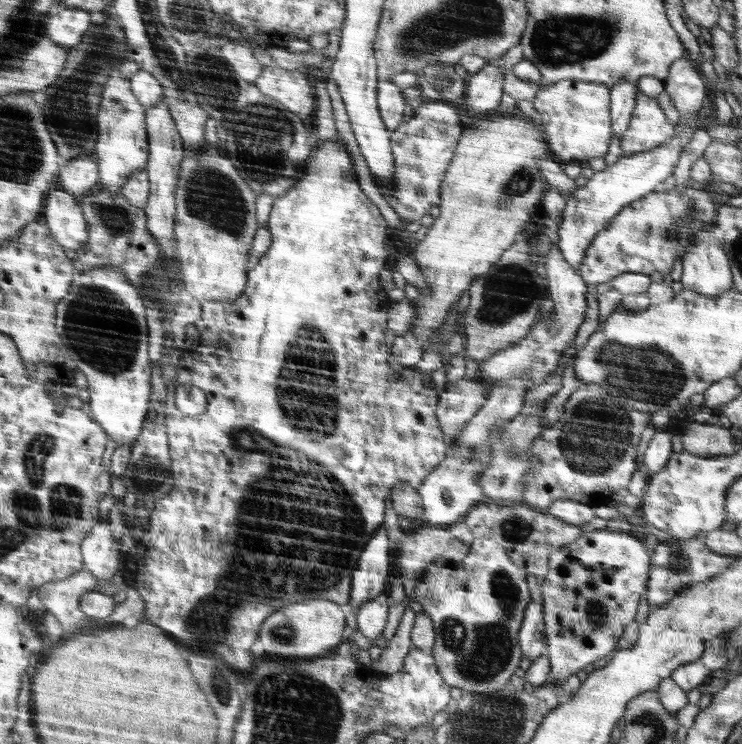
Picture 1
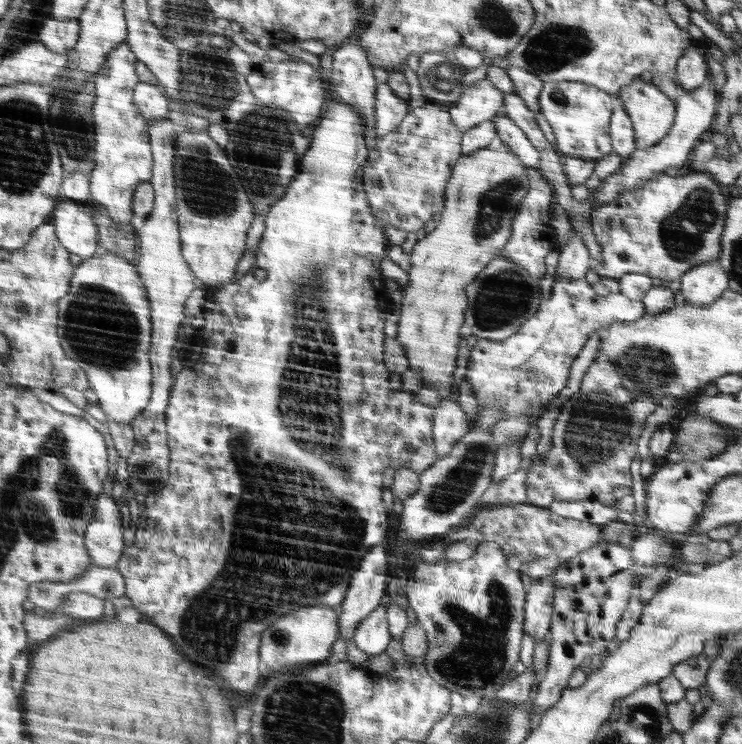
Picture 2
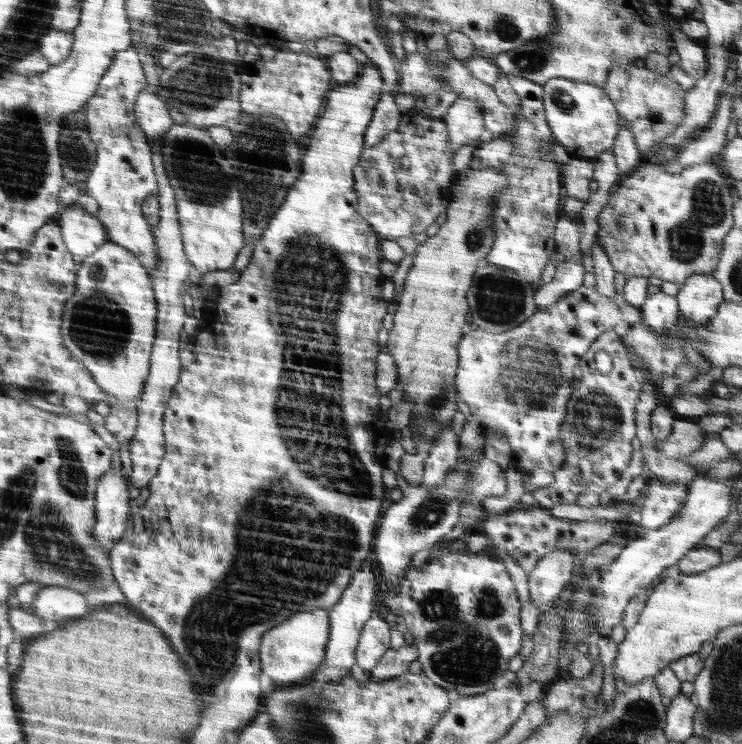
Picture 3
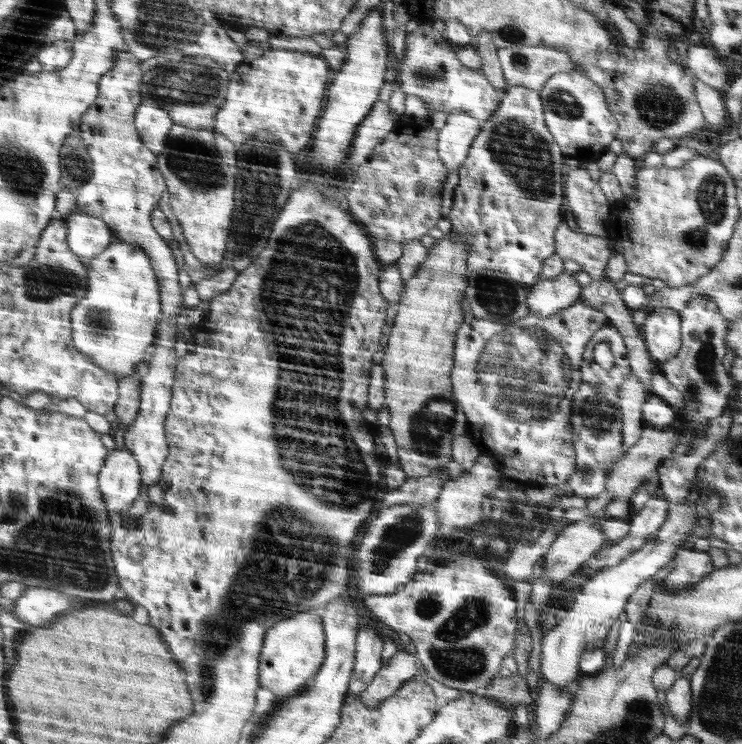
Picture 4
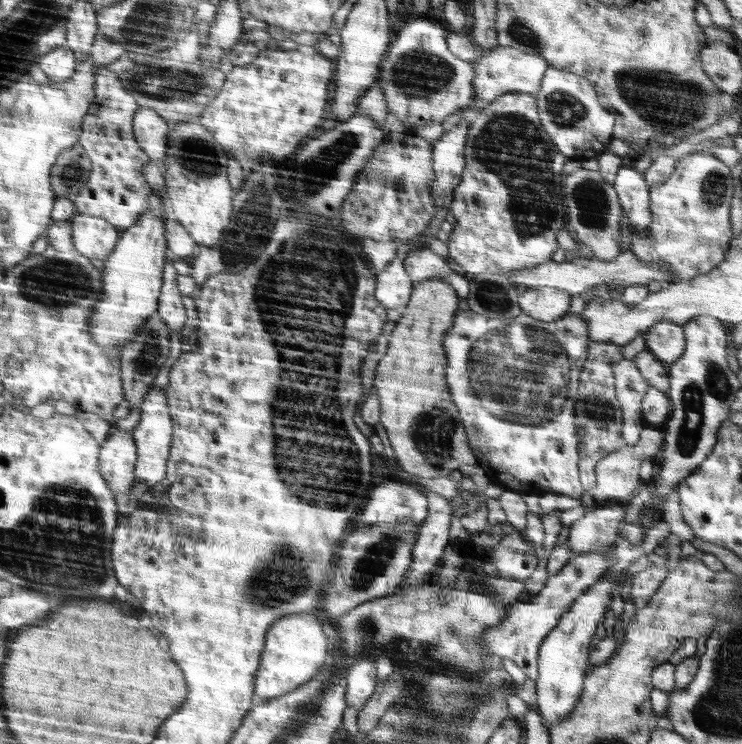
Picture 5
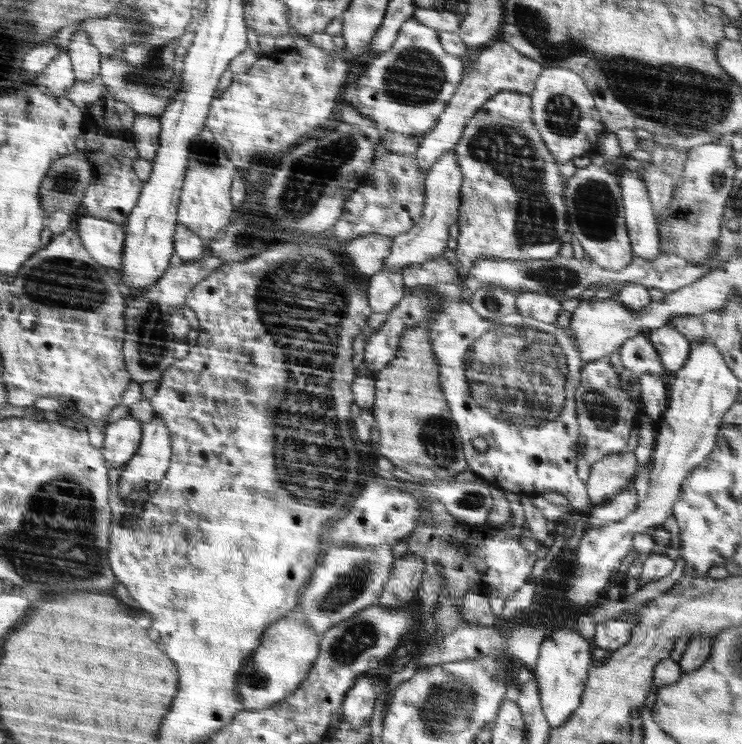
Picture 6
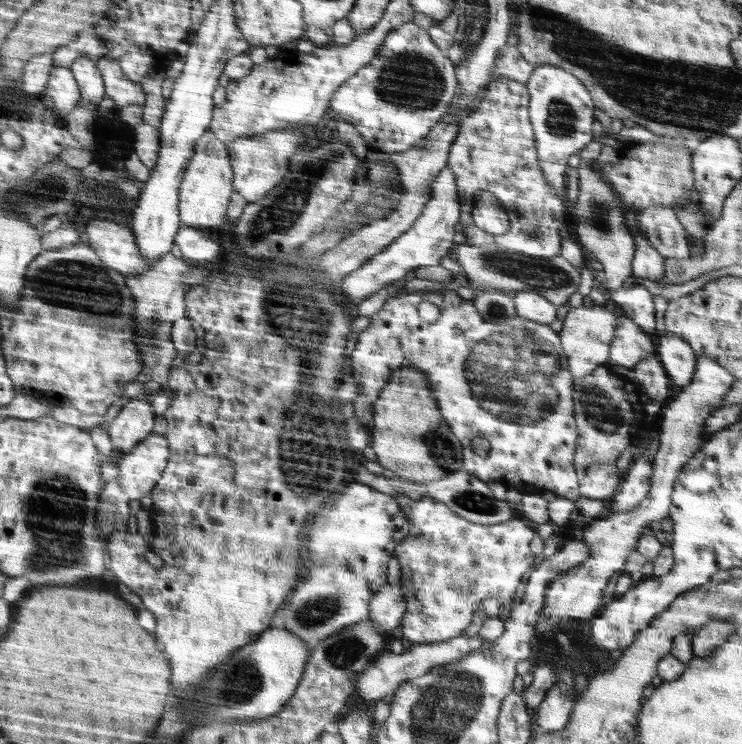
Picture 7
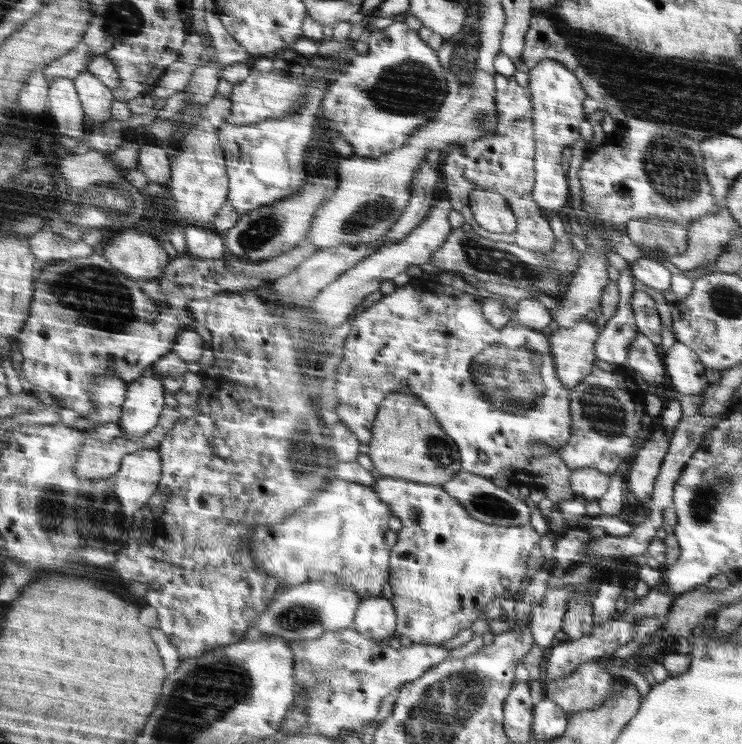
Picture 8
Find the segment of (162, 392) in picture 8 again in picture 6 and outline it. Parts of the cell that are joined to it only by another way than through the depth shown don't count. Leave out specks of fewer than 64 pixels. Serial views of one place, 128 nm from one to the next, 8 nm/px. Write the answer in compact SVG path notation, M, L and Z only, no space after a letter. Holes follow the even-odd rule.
M127 412L126 418L107 423L107 439L102 452L107 457L109 468L121 473L125 470L143 443L144 425Z

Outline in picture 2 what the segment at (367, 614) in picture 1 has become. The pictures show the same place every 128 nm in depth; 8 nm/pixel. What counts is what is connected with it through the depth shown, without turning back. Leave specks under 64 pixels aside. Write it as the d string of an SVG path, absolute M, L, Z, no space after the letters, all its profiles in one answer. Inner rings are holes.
M379 606L356 628L353 636L356 646L368 655L385 652L390 643L391 635L387 621L387 608Z

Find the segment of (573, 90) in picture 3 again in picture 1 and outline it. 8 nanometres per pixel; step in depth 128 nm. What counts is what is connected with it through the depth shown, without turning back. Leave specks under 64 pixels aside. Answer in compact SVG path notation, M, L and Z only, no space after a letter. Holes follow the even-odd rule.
M562 80L548 84L534 97L534 108L538 111L538 123L550 154L557 161L588 162L602 158L611 148L610 132L610 90L602 84Z

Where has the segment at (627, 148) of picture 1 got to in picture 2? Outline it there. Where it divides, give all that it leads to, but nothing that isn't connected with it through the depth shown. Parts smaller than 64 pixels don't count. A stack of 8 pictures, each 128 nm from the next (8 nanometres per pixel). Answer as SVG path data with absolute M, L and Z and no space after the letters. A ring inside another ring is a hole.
M640 76L617 94L633 123L636 149L655 147L668 135L674 118L674 102Z

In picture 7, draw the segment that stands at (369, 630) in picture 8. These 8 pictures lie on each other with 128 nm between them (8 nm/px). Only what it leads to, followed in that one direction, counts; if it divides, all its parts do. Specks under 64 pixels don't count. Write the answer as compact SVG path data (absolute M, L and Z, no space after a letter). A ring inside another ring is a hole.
M386 583L374 593L369 603L368 620L380 632L397 632L406 611L406 598L402 592L402 584Z

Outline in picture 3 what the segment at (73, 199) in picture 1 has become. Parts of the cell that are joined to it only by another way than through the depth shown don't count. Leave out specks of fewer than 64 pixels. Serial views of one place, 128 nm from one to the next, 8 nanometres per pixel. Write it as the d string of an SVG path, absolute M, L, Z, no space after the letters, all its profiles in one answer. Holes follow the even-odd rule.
M81 206L64 208L59 214L63 237L73 254L91 257L112 240L107 226Z

